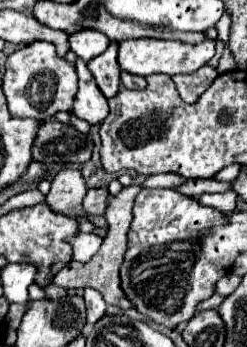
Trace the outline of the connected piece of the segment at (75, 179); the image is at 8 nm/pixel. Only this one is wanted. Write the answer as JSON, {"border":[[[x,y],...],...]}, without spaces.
{"border":[[[62,168],[52,178],[52,188],[46,196],[46,204],[56,212],[78,218],[82,214],[82,212],[78,212],[78,208],[80,208],[84,196],[86,196],[86,182],[84,182],[82,174],[78,170]]]}

